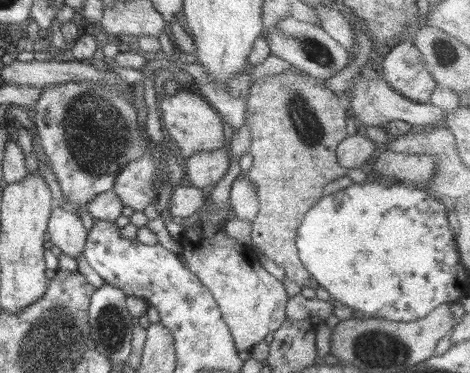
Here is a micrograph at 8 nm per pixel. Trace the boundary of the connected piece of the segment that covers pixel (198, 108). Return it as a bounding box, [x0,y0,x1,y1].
[158,90,224,158]

